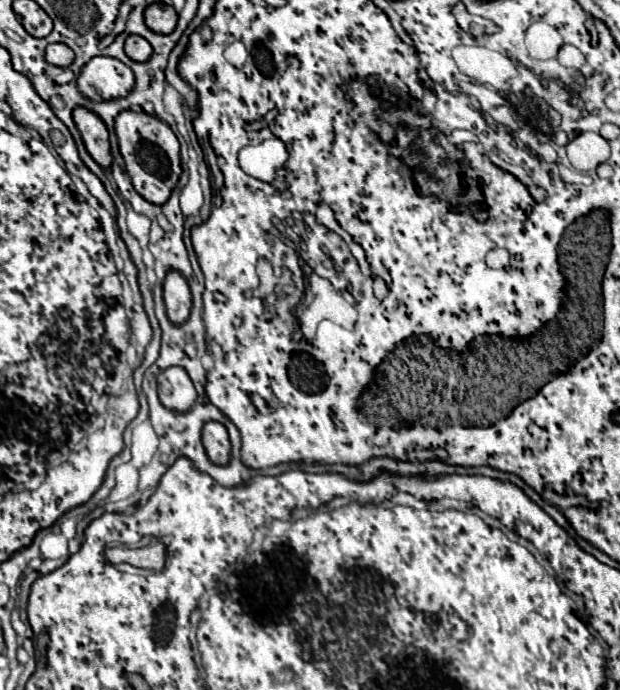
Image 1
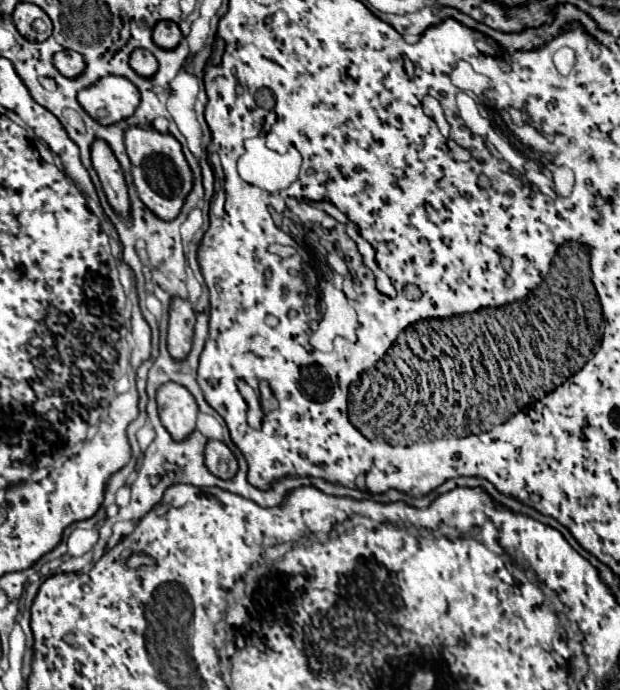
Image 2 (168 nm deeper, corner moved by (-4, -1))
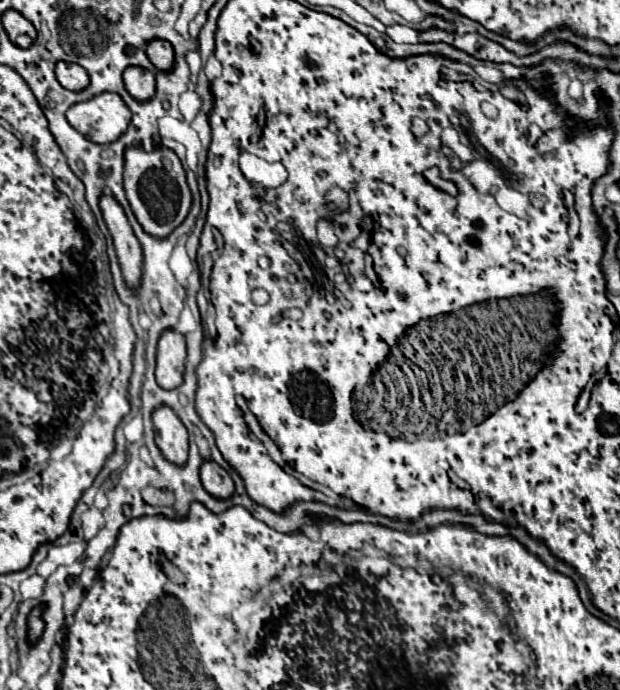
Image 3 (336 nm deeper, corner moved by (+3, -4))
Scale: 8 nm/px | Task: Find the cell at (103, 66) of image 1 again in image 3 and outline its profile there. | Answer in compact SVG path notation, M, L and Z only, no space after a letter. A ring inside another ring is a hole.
M98 94L88 102L80 102L68 108L66 118L72 128L90 138L96 144L116 142L128 128L130 110L118 98L118 94Z

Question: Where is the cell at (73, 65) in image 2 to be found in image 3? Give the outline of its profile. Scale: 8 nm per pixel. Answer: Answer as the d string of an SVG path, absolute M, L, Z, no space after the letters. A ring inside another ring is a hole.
M58 62L56 64L56 76L58 76L58 82L66 90L72 90L72 92L80 92L90 84L88 72L82 66L70 64L70 62Z

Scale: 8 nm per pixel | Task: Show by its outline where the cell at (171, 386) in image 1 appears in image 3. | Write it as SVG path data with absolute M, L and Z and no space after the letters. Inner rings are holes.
M160 406L154 410L152 420L156 432L154 440L162 456L176 466L184 466L188 458L188 432L182 422L178 422L178 416L168 406Z

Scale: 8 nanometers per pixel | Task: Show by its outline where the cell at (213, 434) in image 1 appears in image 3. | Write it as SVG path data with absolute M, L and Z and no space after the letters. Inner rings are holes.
M204 462L200 474L202 474L204 490L214 498L226 500L234 494L234 482L230 474L224 468L220 468L216 462Z

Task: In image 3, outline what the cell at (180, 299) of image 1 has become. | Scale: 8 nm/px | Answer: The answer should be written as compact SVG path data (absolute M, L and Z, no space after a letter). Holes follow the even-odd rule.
M166 330L158 342L156 382L164 390L174 390L184 382L186 342L176 330Z

